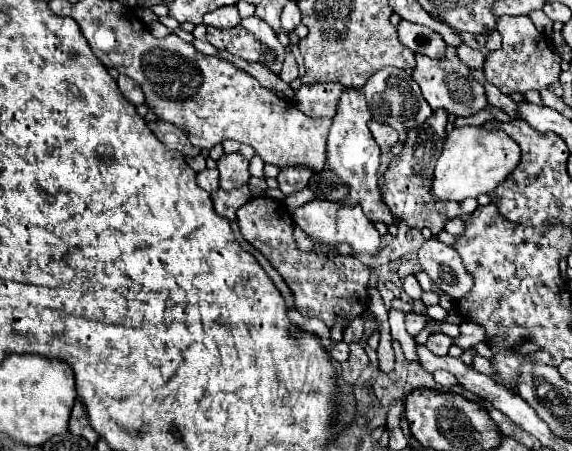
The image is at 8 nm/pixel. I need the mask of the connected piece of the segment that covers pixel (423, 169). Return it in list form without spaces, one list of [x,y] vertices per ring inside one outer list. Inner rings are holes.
[[[436,110],[422,126],[416,126],[410,130],[404,150],[394,156],[388,170],[384,172],[384,186],[382,186],[382,200],[388,204],[390,212],[398,218],[402,218],[412,228],[430,228],[432,234],[438,234],[444,230],[446,220],[458,218],[458,216],[470,216],[476,208],[476,200],[462,200],[462,202],[440,202],[430,194],[430,182],[432,172],[438,156],[442,154],[442,142],[446,138],[446,110]]]

